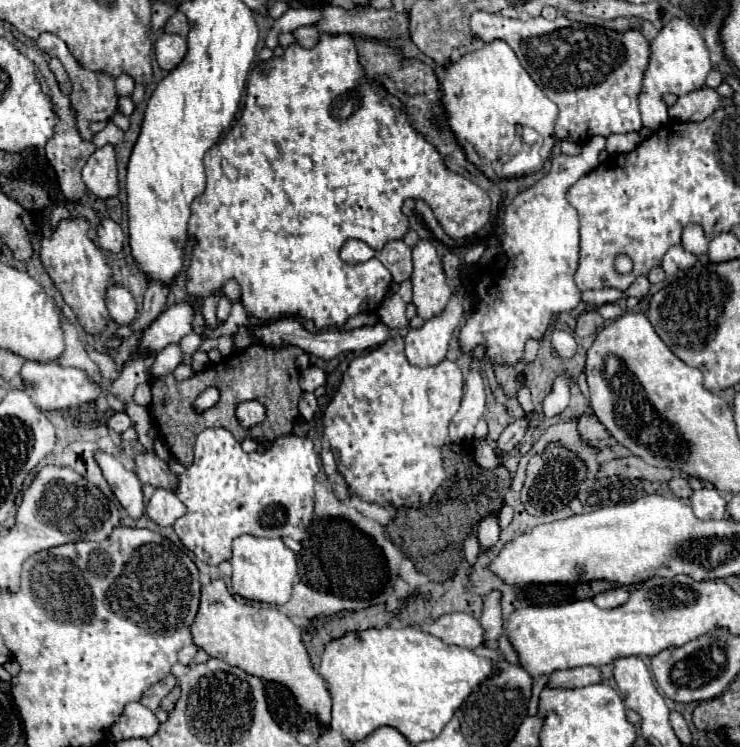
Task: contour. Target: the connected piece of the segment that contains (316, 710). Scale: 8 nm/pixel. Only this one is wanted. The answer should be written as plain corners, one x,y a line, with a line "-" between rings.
212,580
210,584
202,586
200,610
192,624
192,636
194,644
204,648
208,656
238,666
256,678
290,688
296,702
308,716
316,718
324,728
330,724
332,698
328,692
328,682
312,666
300,628
294,626
292,620
278,608
266,604
242,604
228,592
224,580

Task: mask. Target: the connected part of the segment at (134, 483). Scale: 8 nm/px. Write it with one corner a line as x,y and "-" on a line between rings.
98,452
96,462
102,468
102,474
120,500
122,508
130,514
130,518
138,520
144,514
144,494
138,476
126,470
116,456
110,456
106,452

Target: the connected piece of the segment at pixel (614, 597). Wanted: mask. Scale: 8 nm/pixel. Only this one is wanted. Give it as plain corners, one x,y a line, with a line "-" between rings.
612,588
608,592
594,596
594,604
600,608
616,608
624,604
624,600
628,600
628,590
622,590
622,588

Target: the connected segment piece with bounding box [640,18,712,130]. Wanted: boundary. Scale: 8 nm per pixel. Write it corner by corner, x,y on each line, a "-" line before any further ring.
672,18
652,40
650,48
652,54
644,76
644,88
640,94
640,112
642,112
644,128
656,130
668,122
668,106
662,102
662,94
672,92
684,96
684,92
692,92
692,88
700,88
712,64
710,64
710,54
706,50
704,38
698,34
698,30
692,26
688,18

